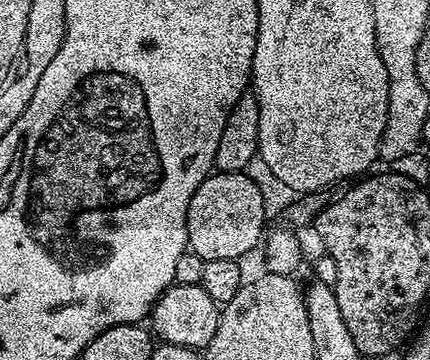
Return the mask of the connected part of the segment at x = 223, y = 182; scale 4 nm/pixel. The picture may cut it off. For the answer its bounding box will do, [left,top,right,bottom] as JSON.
[188,172,265,262]

